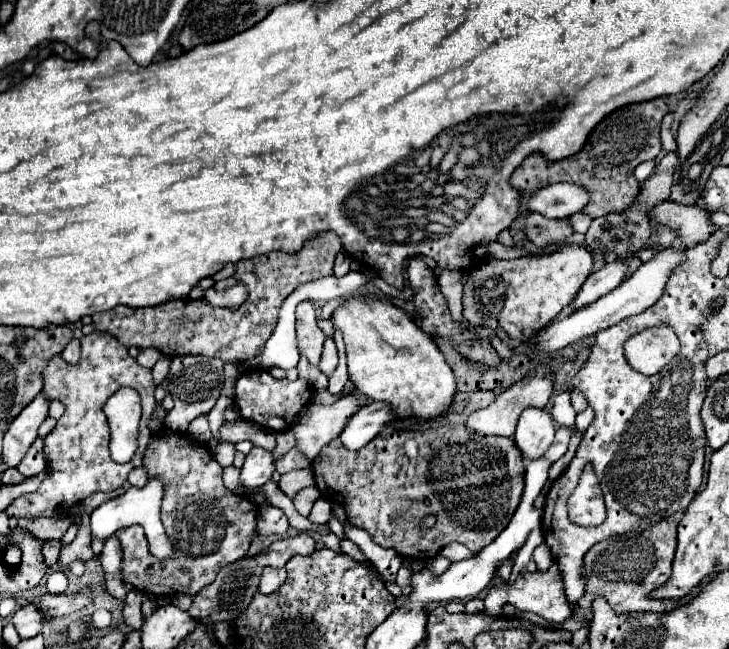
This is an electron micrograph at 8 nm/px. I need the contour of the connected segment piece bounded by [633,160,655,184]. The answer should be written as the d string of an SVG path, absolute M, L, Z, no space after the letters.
M649 160L649 162L643 162L643 164L639 164L637 168L635 168L635 178L637 178L637 182L639 184L643 184L647 178L649 178L649 174L653 172L653 166L655 166L655 162L653 160Z

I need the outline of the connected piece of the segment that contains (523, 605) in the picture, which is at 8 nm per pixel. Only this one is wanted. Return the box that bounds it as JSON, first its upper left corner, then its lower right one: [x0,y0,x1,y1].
[483,562,573,624]

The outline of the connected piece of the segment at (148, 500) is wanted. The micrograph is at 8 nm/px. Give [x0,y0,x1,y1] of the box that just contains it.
[91,476,173,560]

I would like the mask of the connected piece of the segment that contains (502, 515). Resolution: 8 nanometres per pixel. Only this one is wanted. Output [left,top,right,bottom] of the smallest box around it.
[311,426,523,560]

